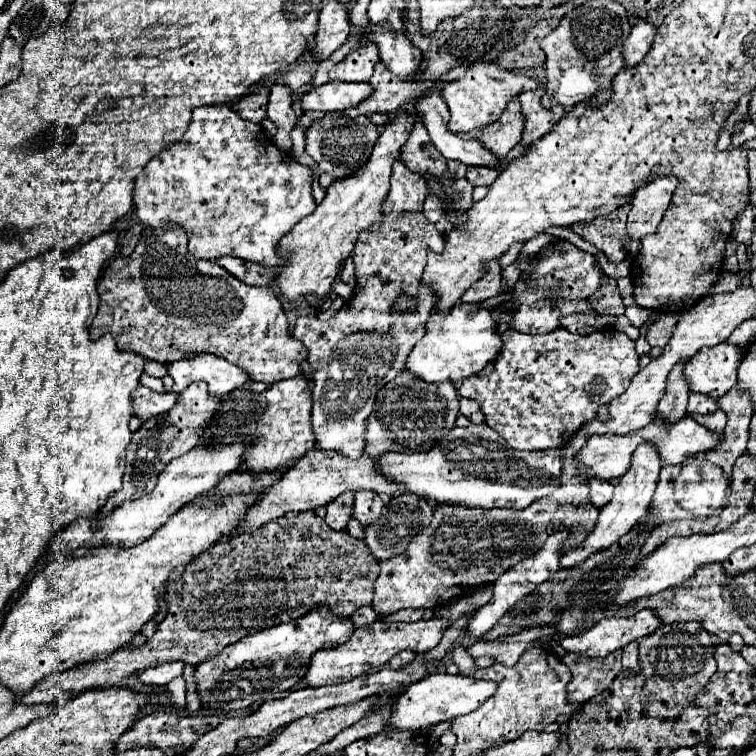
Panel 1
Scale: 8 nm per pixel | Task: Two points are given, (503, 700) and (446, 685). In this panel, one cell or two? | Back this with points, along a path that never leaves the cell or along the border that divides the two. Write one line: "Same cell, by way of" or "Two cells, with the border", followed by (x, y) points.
Two cells, with the border (452, 721), (452, 719), (470, 714), (477, 710), (477, 708), (480, 708), (491, 696), (494, 696), (498, 688), (496, 682), (460, 675)

